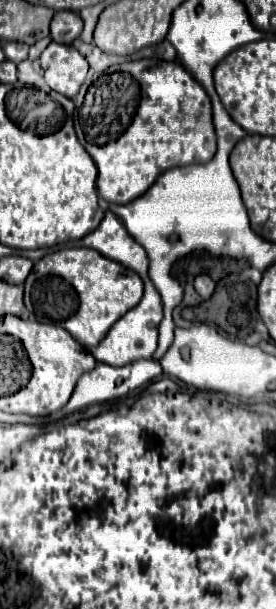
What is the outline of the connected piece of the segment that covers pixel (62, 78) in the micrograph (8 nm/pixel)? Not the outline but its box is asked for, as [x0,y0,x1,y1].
[41,42,89,98]

